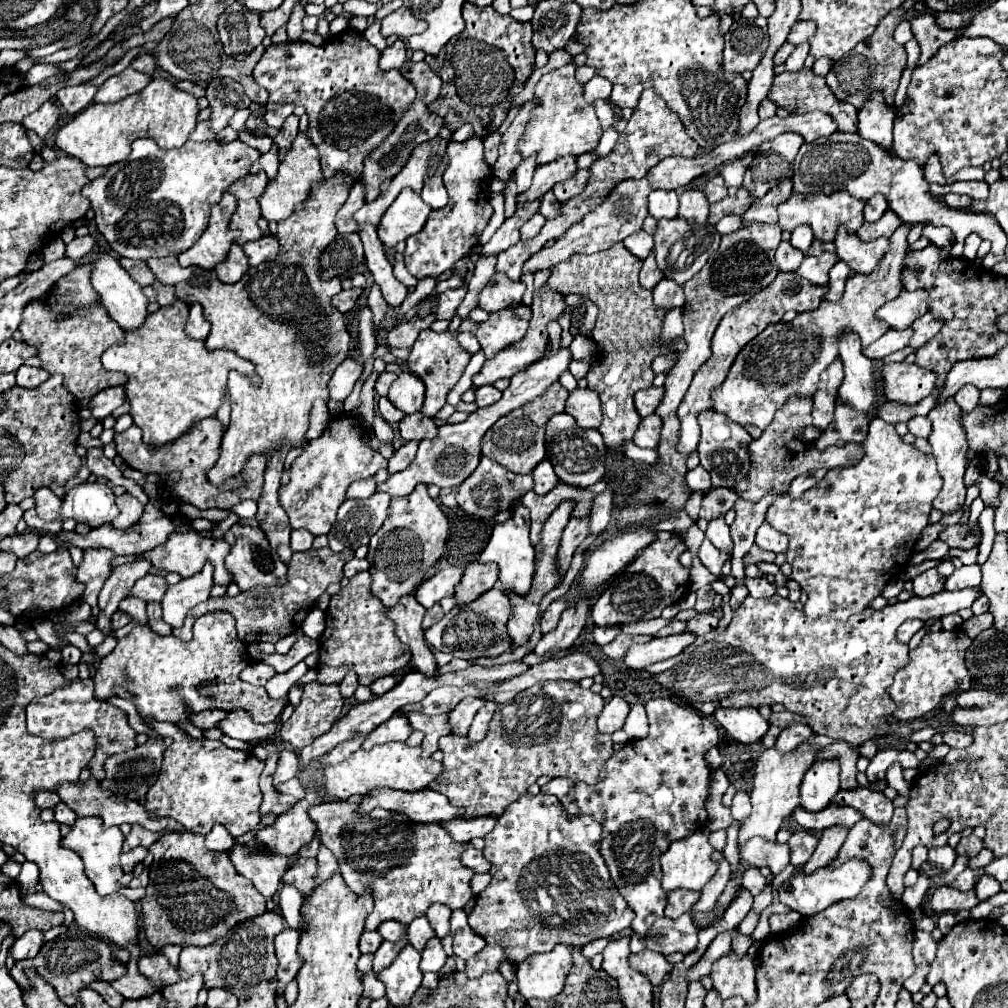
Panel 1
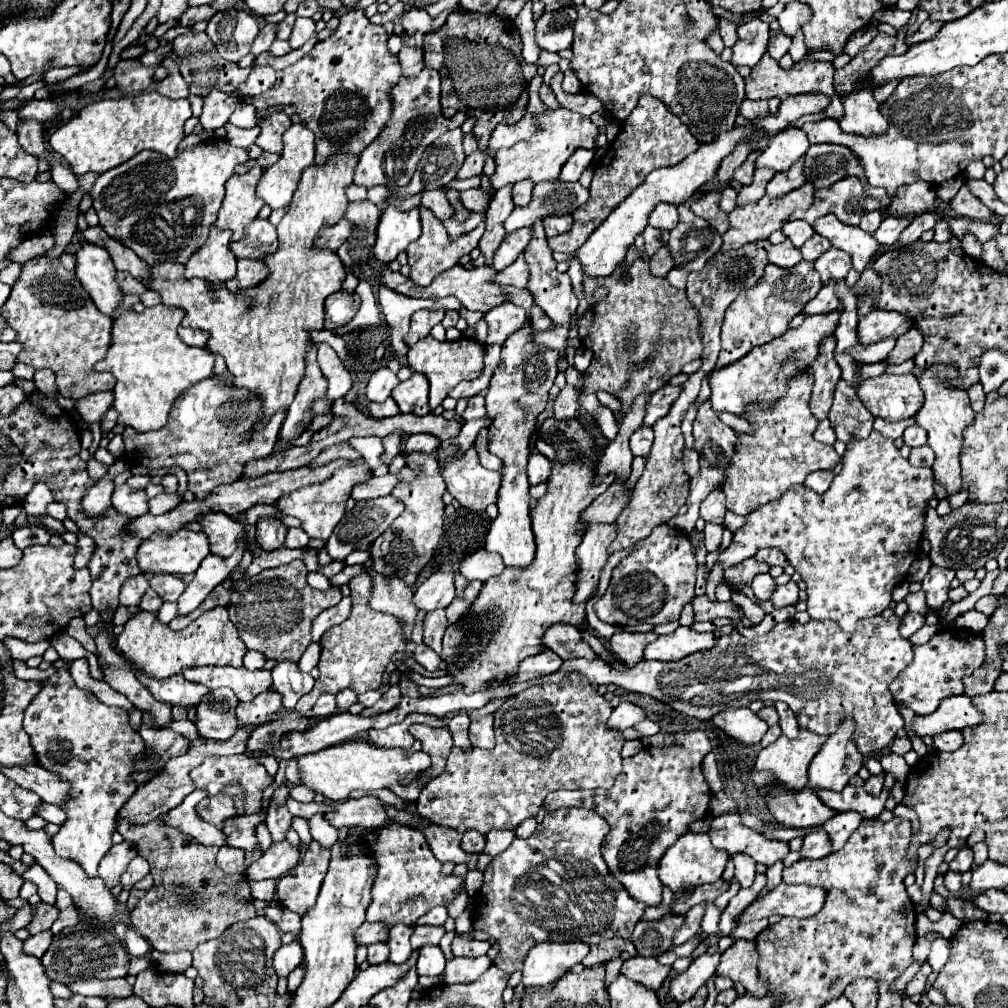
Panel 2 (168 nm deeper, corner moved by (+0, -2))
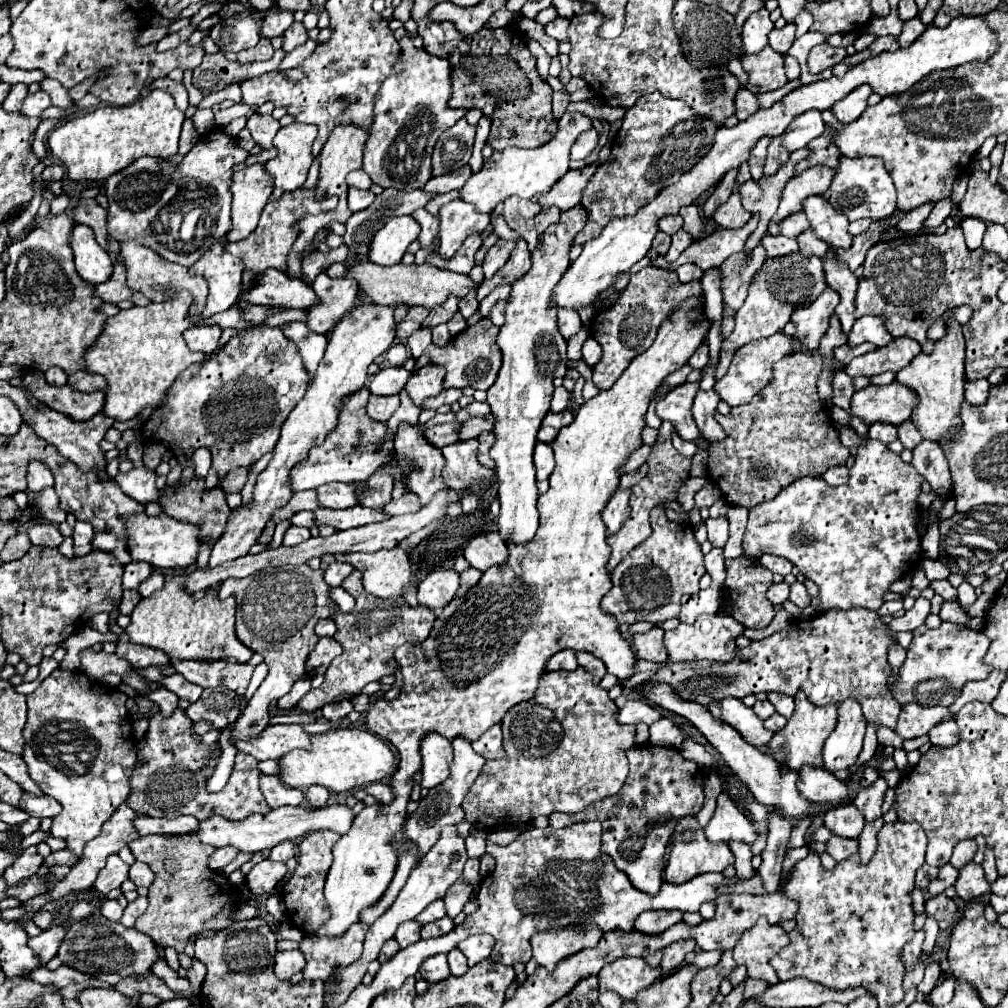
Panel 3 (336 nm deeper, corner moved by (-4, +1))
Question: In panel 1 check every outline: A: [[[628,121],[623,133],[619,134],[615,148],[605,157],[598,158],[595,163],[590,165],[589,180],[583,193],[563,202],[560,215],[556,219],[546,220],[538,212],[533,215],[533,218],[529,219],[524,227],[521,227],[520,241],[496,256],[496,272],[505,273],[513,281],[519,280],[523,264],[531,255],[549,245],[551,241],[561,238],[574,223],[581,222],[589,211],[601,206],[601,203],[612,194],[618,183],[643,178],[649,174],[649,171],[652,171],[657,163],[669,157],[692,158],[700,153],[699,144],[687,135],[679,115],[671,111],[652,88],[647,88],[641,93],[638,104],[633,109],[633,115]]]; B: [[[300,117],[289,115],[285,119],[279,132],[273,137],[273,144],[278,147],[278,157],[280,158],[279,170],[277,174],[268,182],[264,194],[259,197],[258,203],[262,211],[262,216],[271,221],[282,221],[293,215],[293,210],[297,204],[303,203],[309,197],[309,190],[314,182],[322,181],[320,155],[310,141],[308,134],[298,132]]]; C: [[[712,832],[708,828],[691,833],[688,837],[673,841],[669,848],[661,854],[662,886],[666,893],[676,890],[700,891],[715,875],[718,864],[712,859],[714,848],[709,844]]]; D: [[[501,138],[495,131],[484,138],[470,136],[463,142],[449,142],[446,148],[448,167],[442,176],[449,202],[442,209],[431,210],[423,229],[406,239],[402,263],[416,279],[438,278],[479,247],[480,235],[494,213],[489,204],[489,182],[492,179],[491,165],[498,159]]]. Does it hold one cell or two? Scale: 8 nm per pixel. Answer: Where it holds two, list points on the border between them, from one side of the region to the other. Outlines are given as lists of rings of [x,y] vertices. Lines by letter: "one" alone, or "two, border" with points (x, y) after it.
A: two, border (546, 220), (537, 234), (524, 241), (520, 241)
B: two, border (297, 131), (284, 157), (280, 160)
C: one
D: two, border (482, 138), (483, 159), (490, 166)

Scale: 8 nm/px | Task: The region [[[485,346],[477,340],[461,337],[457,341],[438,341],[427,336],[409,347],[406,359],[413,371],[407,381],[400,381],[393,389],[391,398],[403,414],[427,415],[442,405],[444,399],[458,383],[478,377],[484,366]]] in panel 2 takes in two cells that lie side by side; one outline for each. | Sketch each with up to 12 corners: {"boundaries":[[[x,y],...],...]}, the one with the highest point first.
{"boundaries":[[[427,336],[409,347],[413,372],[429,381],[428,405],[478,377],[485,346]],[[413,372],[391,398],[403,414],[427,415],[429,381]]]}

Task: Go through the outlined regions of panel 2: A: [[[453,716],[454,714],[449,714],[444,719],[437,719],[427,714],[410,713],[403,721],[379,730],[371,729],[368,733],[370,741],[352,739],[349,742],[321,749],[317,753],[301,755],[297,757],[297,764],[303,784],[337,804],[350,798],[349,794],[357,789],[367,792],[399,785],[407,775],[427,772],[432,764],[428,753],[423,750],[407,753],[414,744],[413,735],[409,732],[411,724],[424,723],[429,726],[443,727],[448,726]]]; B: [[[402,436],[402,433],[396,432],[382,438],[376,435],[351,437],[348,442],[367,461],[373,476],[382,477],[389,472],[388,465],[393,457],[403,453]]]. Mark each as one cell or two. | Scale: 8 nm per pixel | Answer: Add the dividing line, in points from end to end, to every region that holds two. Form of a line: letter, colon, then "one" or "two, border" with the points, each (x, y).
A: two, border (369, 742), (377, 746), (397, 746), (406, 750)
B: two, border (382, 438), (383, 450), (379, 457), (387, 466)

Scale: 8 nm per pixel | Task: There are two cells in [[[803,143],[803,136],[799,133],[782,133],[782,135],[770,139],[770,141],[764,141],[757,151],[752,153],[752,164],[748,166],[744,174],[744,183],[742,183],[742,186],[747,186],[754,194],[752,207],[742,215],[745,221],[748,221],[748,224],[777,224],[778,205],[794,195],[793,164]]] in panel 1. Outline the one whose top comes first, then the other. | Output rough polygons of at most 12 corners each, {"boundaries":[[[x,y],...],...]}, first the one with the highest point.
{"boundaries":[[[788,132],[751,155],[744,183],[754,200],[792,178],[803,136]],[[792,178],[754,200],[748,224],[777,224],[778,205],[794,195]]]}

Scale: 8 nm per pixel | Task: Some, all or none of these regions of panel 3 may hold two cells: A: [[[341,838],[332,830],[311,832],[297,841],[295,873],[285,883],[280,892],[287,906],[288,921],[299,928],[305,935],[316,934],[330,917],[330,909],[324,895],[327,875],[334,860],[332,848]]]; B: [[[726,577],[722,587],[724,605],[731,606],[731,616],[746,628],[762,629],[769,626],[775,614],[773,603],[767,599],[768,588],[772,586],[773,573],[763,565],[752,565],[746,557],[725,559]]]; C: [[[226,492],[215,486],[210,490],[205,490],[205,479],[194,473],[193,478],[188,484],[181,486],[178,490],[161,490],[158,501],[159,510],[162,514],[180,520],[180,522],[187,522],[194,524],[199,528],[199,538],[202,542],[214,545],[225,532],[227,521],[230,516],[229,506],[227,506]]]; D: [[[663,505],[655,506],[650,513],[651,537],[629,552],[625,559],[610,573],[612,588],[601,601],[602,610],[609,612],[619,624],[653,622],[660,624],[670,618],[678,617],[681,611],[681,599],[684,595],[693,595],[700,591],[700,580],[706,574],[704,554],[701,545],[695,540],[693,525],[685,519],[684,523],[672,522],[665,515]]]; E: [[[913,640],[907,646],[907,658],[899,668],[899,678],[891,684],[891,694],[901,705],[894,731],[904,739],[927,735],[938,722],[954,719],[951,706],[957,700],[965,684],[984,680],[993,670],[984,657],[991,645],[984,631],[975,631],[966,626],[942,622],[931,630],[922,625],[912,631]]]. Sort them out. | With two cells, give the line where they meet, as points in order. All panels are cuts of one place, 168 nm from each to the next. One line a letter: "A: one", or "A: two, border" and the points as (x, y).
A: one
B: one
C: one
D: one
E: two, border (901, 705), (912, 701), (920, 705), (944, 705), (947, 707)

